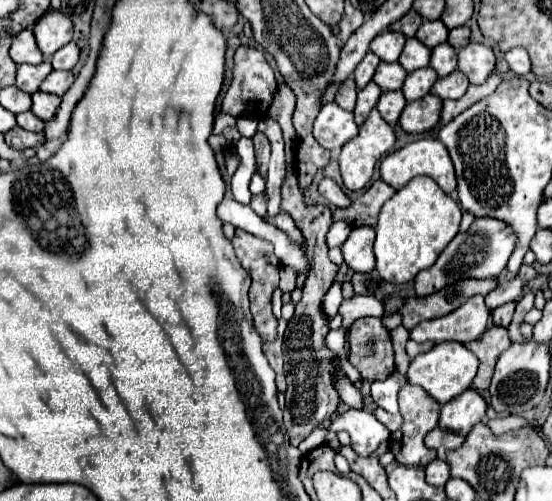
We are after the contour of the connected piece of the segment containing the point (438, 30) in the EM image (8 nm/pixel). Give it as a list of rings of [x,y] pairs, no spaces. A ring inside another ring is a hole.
[[[425,21],[421,27],[419,27],[419,31],[417,31],[417,39],[423,43],[423,45],[427,45],[429,49],[433,49],[433,47],[437,47],[437,45],[441,45],[443,41],[447,41],[447,35],[449,35],[449,29],[443,25],[443,21]]]

